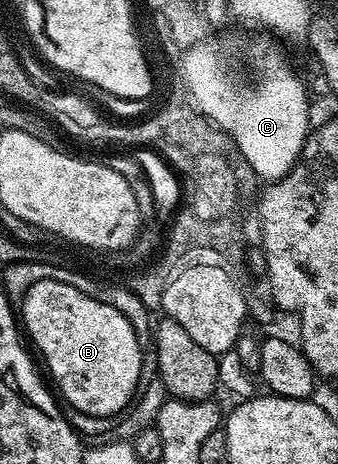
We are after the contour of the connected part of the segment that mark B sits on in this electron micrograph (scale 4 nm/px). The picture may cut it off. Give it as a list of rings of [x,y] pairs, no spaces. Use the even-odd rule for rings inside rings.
[[[47,278],[29,288],[22,309],[23,329],[26,334],[28,329],[33,344],[40,349],[40,354],[56,381],[55,389],[58,394],[60,389],[59,397],[67,405],[89,414],[90,417],[110,417],[126,411],[128,401],[138,394],[139,372],[144,355],[138,348],[138,340],[134,336],[130,320],[126,320],[126,316],[122,316],[118,308],[110,308],[110,304],[102,304],[101,299],[91,298],[70,284]]]

